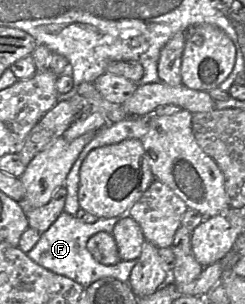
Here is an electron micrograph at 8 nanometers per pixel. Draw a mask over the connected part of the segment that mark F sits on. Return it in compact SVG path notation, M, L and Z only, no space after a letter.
M63 211L58 219L41 234L36 245L26 254L43 268L70 278L85 288L93 282L107 277L128 283L137 260L121 260L114 265L104 265L98 262L87 249L87 242L93 235L101 231L112 233L114 226L121 218L122 216L99 218L94 223L85 223L75 215Z

